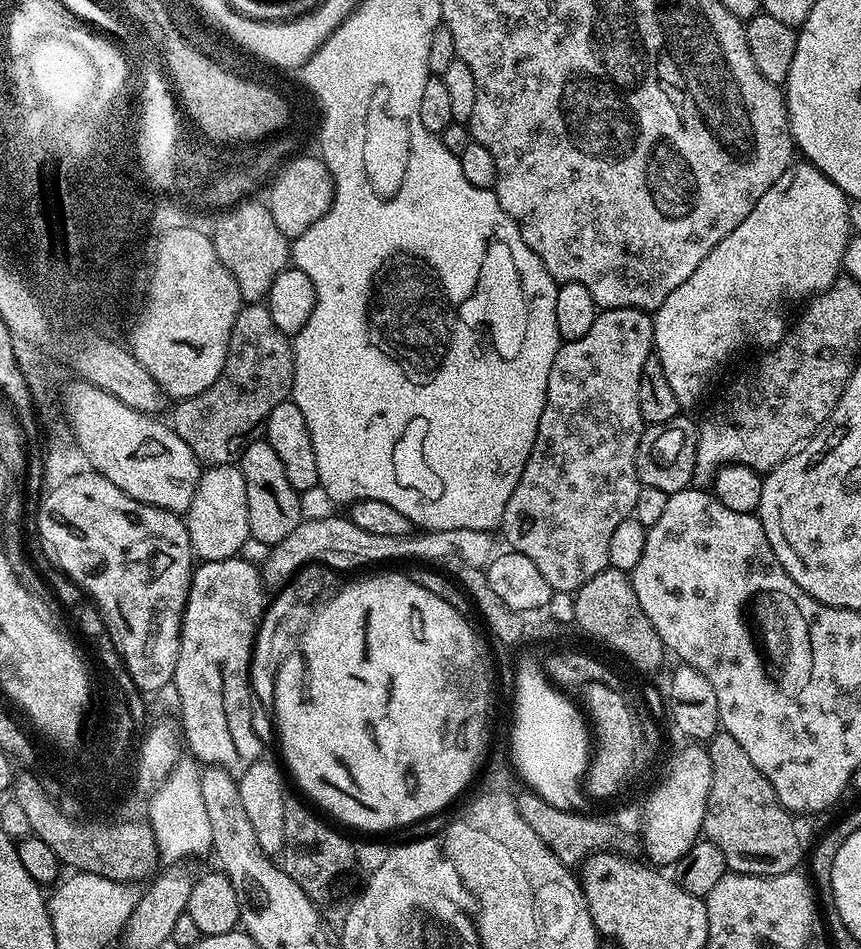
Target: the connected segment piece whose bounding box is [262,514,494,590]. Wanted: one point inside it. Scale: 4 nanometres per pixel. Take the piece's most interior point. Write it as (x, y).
(335, 540)

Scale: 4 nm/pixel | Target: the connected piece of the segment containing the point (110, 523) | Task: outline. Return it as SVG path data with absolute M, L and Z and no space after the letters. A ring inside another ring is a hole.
M91 470L88 473L77 474L76 479L69 480L68 484L62 484L62 488L50 492L50 500L44 506L44 513L41 522L38 523L37 535L40 536L41 550L47 557L49 565L53 569L59 569L80 589L90 597L92 604L99 609L101 616L107 627L110 629L112 642L117 651L120 652L124 665L128 669L129 676L134 680L134 684L144 694L156 694L164 686L172 683L174 670L178 666L178 650L180 649L180 627L184 617L184 607L186 598L190 590L190 582L194 571L194 553L187 523L177 513L167 512L165 508L155 508L146 502L138 502L130 498L130 494L123 492L110 478L101 476L99 472Z

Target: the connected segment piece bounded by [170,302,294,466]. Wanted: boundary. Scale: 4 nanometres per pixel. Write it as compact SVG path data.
M248 302L241 307L234 318L234 330L230 334L230 346L226 362L222 366L222 374L209 388L202 390L202 394L194 394L179 401L170 417L172 429L176 431L178 438L182 438L182 442L186 442L186 446L190 446L201 465L236 464L244 447L261 435L270 418L270 410L274 410L278 402L291 397L294 382L292 345L289 333L278 330L267 303Z

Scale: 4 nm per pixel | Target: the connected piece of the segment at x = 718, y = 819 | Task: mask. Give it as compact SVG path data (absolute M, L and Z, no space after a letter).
M719 731L706 744L710 758L710 794L706 798L706 814L704 815L703 835L718 850L722 850L722 858L726 858L728 871L751 876L777 876L787 872L795 872L800 865L800 836L796 833L793 813L780 805L770 782L766 782L766 774L754 766L754 761L746 755L746 750L726 731Z

